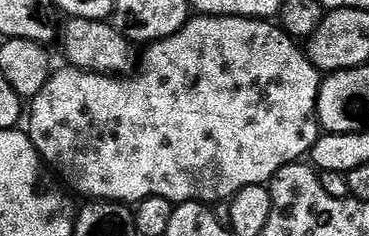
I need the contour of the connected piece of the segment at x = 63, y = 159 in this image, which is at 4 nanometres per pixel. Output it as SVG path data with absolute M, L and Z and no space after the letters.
M195 16L187 21L187 23L185 23L173 36L162 38L159 42L150 43L144 50L147 51L144 52L143 59L139 62L139 71L137 71L132 78L123 78L127 76L112 76L110 74L91 74L88 70L77 70L74 68L62 68L63 70L56 69L54 73L52 73L50 80L45 84L45 88L41 88L41 92L37 92L37 96L30 99L29 109L25 114L25 133L27 137L31 139L33 148L39 153L39 157L43 159L44 163L46 163L50 169L52 166L52 168L63 177L64 184L62 183L62 185L66 187L68 191L76 190L77 193L84 194L84 199L98 200L100 202L138 204L144 202L147 198L161 196L165 200L169 200L172 204L178 204L180 202L216 204L215 202L223 201L223 203L226 203L228 200L234 198L237 192L241 192L245 188L249 188L250 186L262 186L270 183L271 177L273 177L278 170L298 163L300 159L302 159L299 157L301 157L302 154L304 157L304 155L310 151L311 147L314 146L315 141L321 137L321 127L318 121L316 121L317 115L315 113L315 105L319 99L319 84L321 81L320 71L316 70L311 62L308 61L304 51L301 49L300 43L292 38L291 35L283 31L283 29L277 28L274 21L261 18L232 18L230 16Z

